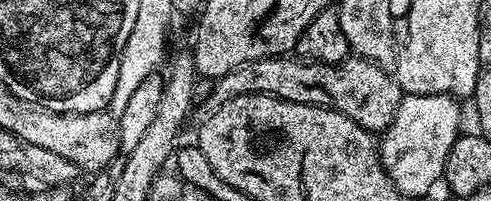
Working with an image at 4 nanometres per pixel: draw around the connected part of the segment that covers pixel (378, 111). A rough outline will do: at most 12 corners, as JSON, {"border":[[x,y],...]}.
{"border":[[260,57],[214,80],[203,117],[241,96],[331,108],[371,134],[402,87],[370,60]]}

